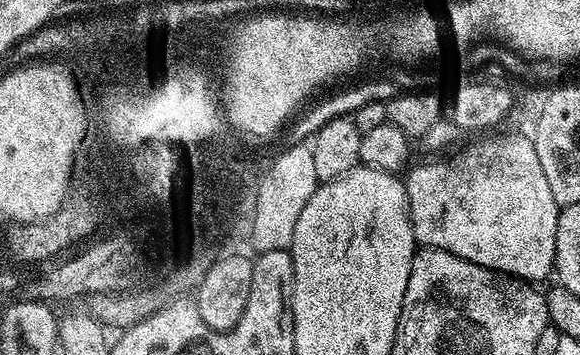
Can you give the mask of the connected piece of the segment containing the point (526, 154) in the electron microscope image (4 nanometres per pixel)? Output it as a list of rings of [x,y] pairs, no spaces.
[[[510,133],[507,137],[490,136],[494,135],[483,136],[486,137],[483,141],[468,146],[451,161],[430,159],[434,161],[427,165],[415,164],[405,174],[414,240],[419,246],[443,249],[460,259],[495,269],[497,273],[505,273],[527,283],[539,283],[554,273],[560,207],[556,199],[552,199],[552,190],[548,188],[544,167],[540,167],[540,155],[536,155],[533,140],[518,133]]]

